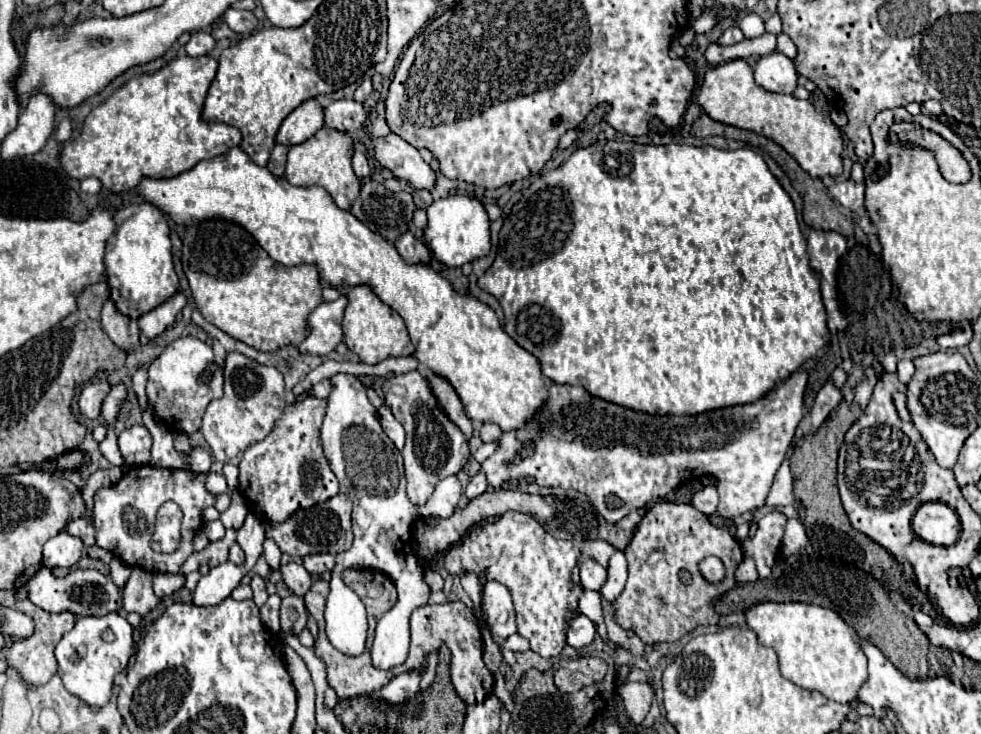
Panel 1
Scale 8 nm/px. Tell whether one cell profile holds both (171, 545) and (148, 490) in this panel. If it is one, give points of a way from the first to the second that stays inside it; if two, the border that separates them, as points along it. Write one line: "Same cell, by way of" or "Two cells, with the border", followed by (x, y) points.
Two cells, with the border (174, 502), (165, 502), (159, 508), (156, 517), (156, 526), (154, 529), (154, 534), (151, 538)

